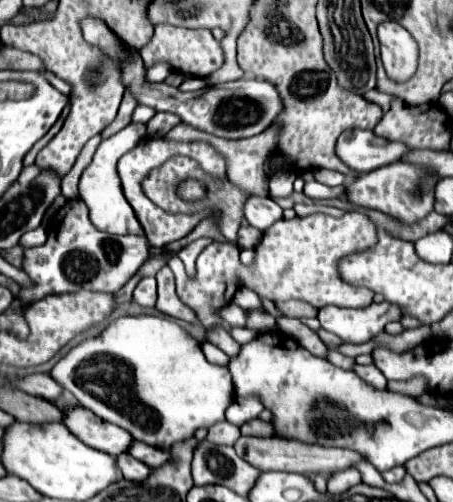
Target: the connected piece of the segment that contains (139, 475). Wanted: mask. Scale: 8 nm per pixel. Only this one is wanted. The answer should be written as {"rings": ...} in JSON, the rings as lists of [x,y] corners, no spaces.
{"rings":[[[131,454],[117,456],[117,466],[123,472],[123,476],[131,482],[143,482],[143,480],[147,480],[147,476],[151,476],[151,468],[145,466],[143,462],[135,460]]]}

